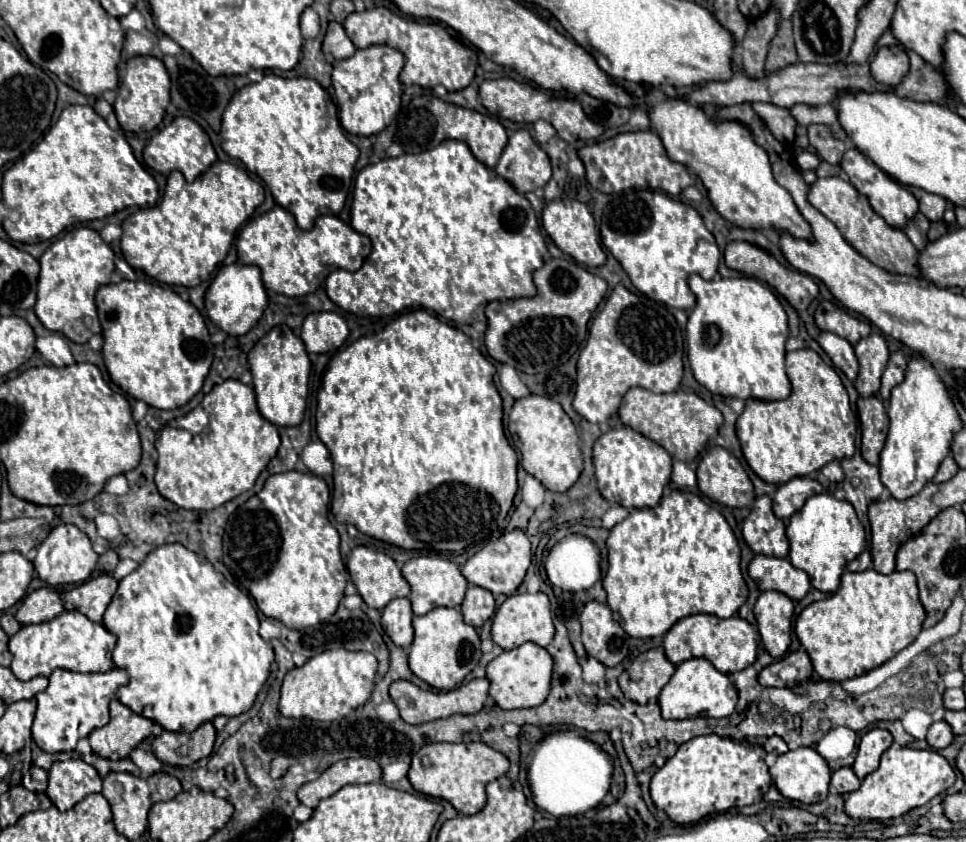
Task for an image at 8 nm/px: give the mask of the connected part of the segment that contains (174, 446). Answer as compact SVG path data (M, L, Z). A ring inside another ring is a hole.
M225 380L209 394L205 394L203 404L163 426L155 448L159 452L155 470L155 484L159 488L159 494L185 510L213 510L253 488L261 470L277 454L279 432L269 420L261 418L255 394L249 386L239 380Z

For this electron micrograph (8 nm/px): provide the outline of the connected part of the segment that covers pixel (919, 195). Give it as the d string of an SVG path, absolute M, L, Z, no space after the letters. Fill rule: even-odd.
M905 186L917 200L919 200L919 212L923 212L929 220L941 220L943 218L943 212L945 208L949 206L949 202L941 196L935 196L935 194L929 194L921 188L915 188L915 186Z

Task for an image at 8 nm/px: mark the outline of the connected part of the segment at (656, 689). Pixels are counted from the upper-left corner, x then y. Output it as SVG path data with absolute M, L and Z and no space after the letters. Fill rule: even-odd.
M653 648L631 662L631 666L619 676L619 686L625 698L637 704L647 704L651 698L659 696L673 672L675 666L667 660L663 648Z

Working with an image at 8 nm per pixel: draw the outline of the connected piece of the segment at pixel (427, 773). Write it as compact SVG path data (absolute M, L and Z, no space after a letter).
M461 742L461 744L425 744L419 752L413 754L409 782L411 786L433 798L443 798L459 814L477 814L485 802L485 786L495 778L503 776L509 770L509 760L483 742Z

